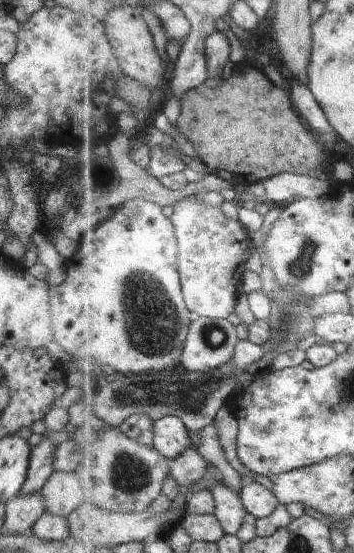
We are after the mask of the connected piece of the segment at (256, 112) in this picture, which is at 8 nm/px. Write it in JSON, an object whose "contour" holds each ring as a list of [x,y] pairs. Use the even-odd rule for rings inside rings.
{"contour":[[[241,61],[220,88],[204,83],[182,100],[178,128],[193,143],[213,174],[232,184],[250,185],[280,173],[318,177],[324,174],[324,152],[316,136],[292,108],[288,92],[276,88],[260,67]]]}

